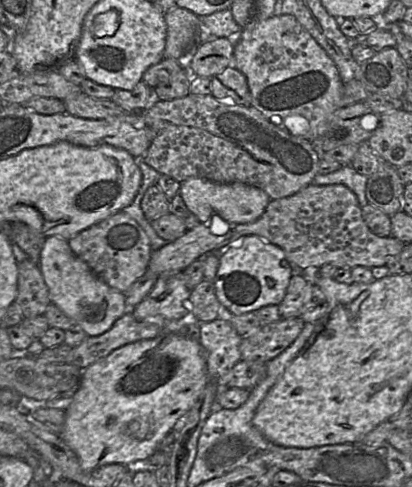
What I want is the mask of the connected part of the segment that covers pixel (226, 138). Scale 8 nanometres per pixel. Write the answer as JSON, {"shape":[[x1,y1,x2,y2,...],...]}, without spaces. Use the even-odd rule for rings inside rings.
{"shape":[[83,91,68,95,63,100,63,103,65,105,66,112,68,112,69,114,88,119,102,119,108,116,119,116,130,113,139,113,139,115,143,118,145,124,153,131,153,139,146,153,144,154,144,157,135,157,135,158,139,158,139,161,143,160,146,164,154,168,160,174,168,175,174,178,175,180,177,180,178,182,181,182,189,177,206,178,208,180,218,183,241,182,262,189,268,194,271,200,275,200,279,198,288,197,297,193,298,191,300,191,301,189,312,183,313,179,318,174,318,168,320,162,319,150,314,148,314,144,310,143,308,140,302,137,293,136,292,134,290,134,283,127,283,122,281,122,281,125,279,126,273,124,260,111,258,111,256,108,254,108,251,105,243,106,235,104,229,99,218,100,212,94,200,95,200,94,193,94,190,92,188,95,181,98,176,98,173,100,162,100,162,101,159,100,151,107,140,111,127,111,121,106,119,106,117,103,115,103,112,99,100,99,100,98,91,97,86,93,84,93]]}

